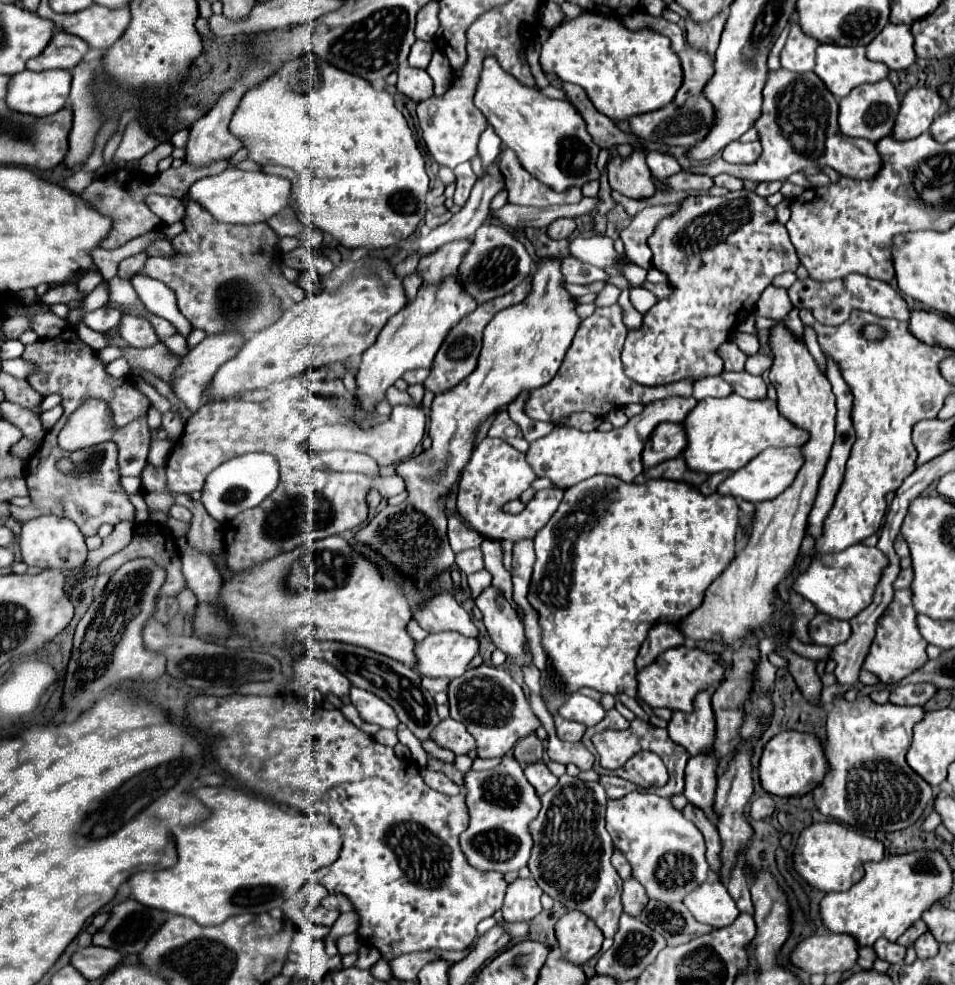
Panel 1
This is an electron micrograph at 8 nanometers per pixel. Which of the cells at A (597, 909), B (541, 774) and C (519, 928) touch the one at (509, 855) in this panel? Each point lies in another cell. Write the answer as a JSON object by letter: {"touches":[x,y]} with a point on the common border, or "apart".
{"A":{"touches":[530,834]},"B":{"touches":[529,782]},"C":"apart"}

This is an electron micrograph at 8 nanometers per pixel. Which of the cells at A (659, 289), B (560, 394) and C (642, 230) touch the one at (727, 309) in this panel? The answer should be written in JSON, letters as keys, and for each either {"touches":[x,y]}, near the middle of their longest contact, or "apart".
{"A":{"touches":[670,294]},"B":{"touches":[636,382]},"C":{"touches":[653,231]}}

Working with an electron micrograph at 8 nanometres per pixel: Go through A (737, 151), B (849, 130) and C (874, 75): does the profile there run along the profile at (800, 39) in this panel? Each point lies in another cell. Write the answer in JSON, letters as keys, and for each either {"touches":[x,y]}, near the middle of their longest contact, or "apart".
{"A":"apart","B":"apart","C":{"touches":[814,56]}}

